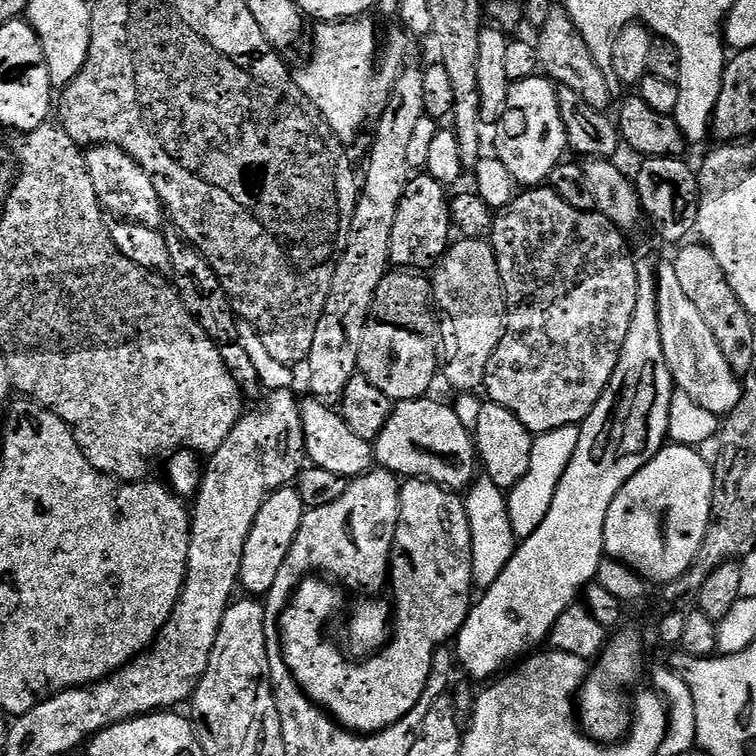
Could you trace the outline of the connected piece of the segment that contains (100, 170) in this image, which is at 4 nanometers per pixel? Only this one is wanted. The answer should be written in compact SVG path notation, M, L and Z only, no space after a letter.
M97 144L87 149L86 159L90 170L90 182L94 182L96 197L100 199L101 209L105 213L113 212L121 221L129 224L145 224L147 228L159 229L160 223L165 223L164 203L158 198L158 190L154 190L154 182L150 178L150 174L146 174L146 170L142 170L142 166L138 166L138 162L134 162L134 158L130 158L130 154L126 154L113 144Z

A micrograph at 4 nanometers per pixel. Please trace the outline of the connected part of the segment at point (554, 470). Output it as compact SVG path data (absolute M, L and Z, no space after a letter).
M573 426L542 432L533 439L530 470L526 470L526 478L522 478L522 482L518 482L518 486L511 488L506 496L508 520L513 524L514 534L517 538L534 534L534 530L538 530L538 526L542 526L542 518L546 518L546 514L550 510L554 490L578 446L579 437L579 427Z

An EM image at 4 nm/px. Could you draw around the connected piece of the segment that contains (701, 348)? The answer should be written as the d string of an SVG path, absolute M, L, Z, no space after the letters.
M671 262L659 265L658 287L662 342L675 387L694 398L703 409L719 416L728 415L738 406L742 384L737 373L732 371L730 362L726 362L726 354L722 354L722 346L718 346L718 338L714 338L714 330L706 326L706 318L702 318L694 302L686 298Z

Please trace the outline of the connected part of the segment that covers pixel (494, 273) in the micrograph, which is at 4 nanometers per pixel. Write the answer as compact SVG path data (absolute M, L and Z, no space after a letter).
M488 240L457 241L440 260L436 276L431 277L432 298L442 337L443 379L445 376L457 393L475 393L483 385L490 358L504 336L504 287L498 274L498 258Z

